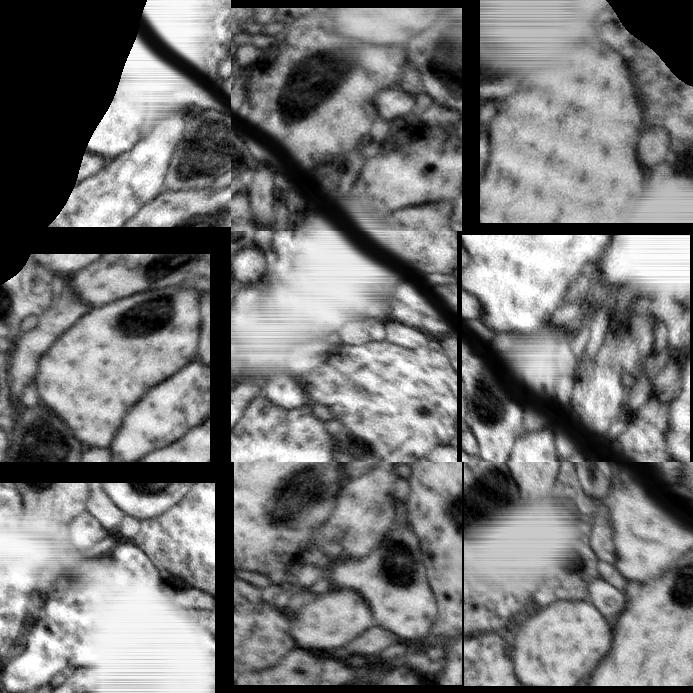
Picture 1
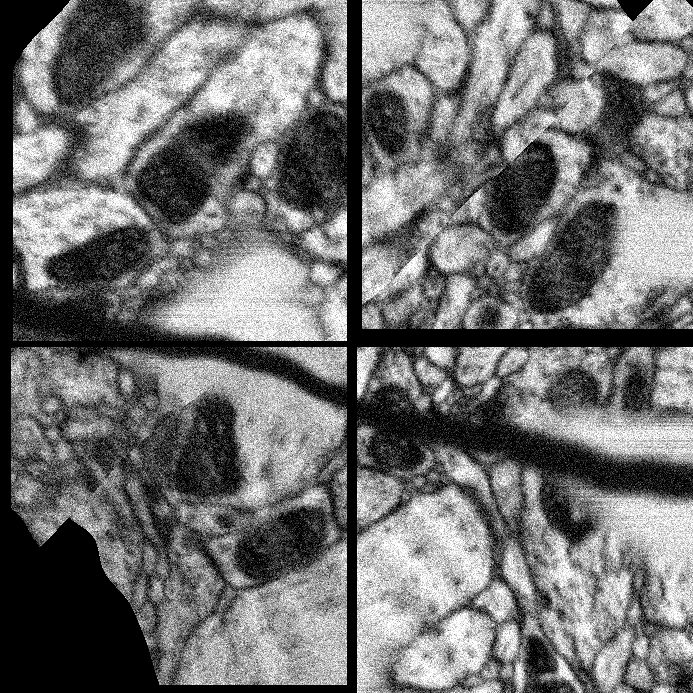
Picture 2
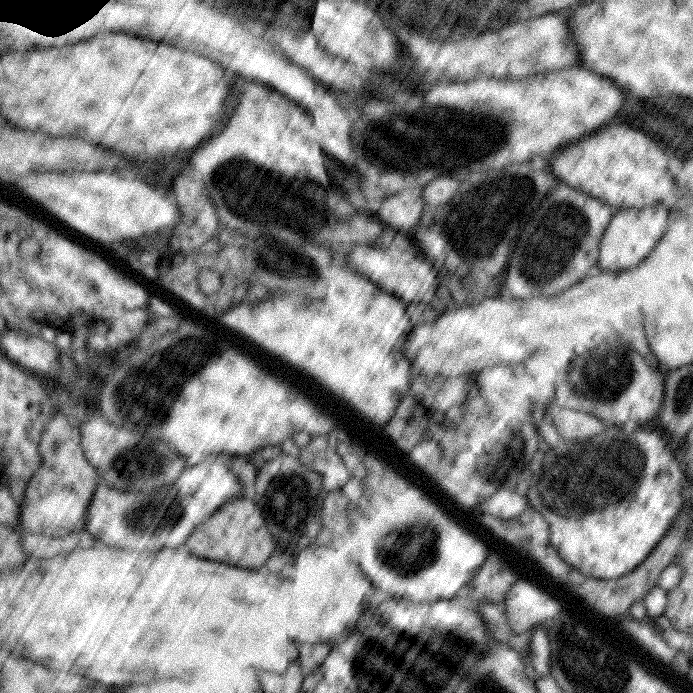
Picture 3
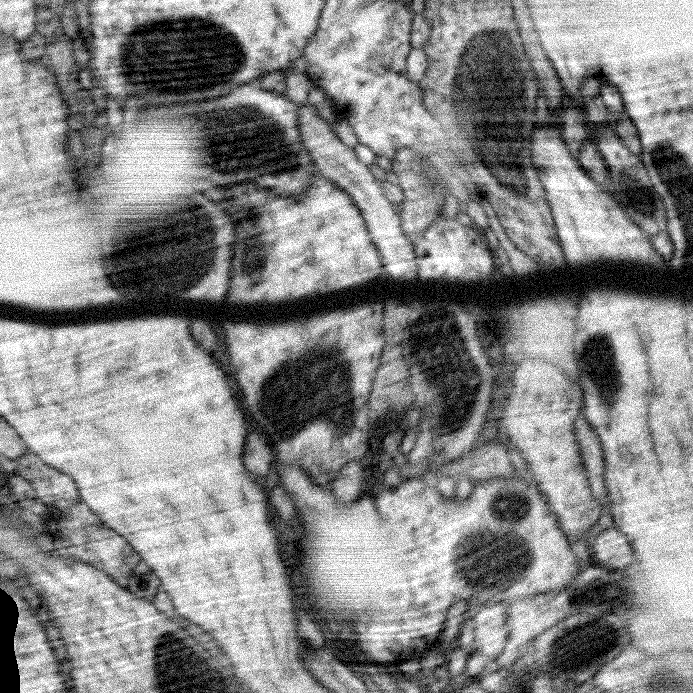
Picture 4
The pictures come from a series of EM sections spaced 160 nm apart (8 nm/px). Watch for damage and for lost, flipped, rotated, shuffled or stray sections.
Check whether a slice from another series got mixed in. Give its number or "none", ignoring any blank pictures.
4

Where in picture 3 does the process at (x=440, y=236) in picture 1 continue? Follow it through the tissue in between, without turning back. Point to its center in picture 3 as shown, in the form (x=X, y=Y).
(x=236, y=534)

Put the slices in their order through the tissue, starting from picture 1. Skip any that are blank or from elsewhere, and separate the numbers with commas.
1, 2, 3

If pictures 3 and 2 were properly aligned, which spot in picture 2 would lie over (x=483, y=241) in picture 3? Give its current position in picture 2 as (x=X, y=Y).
(x=341, y=178)

